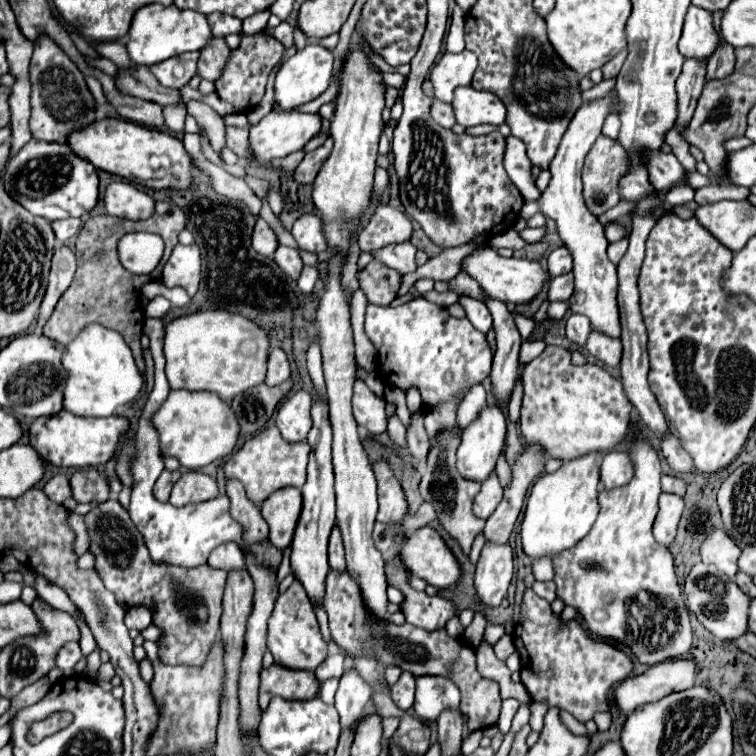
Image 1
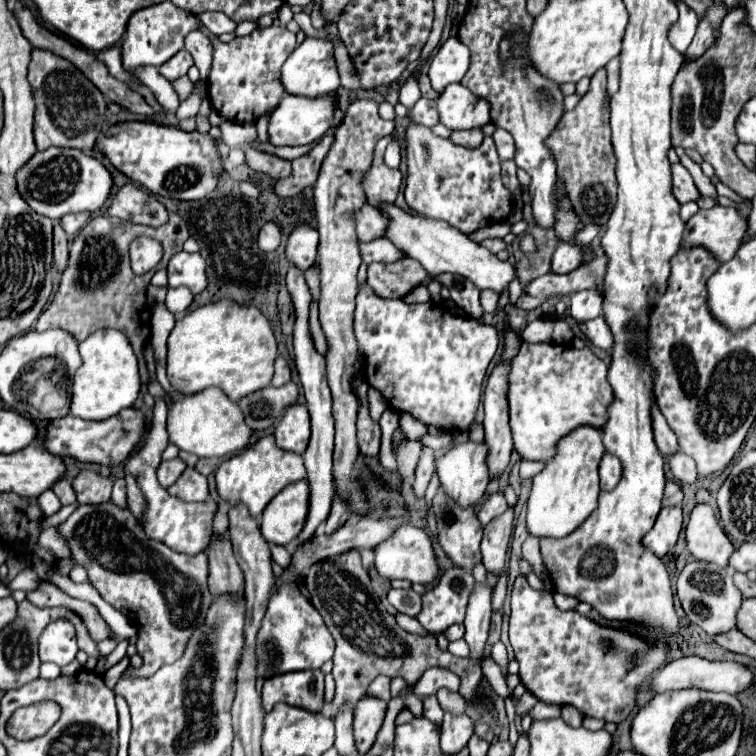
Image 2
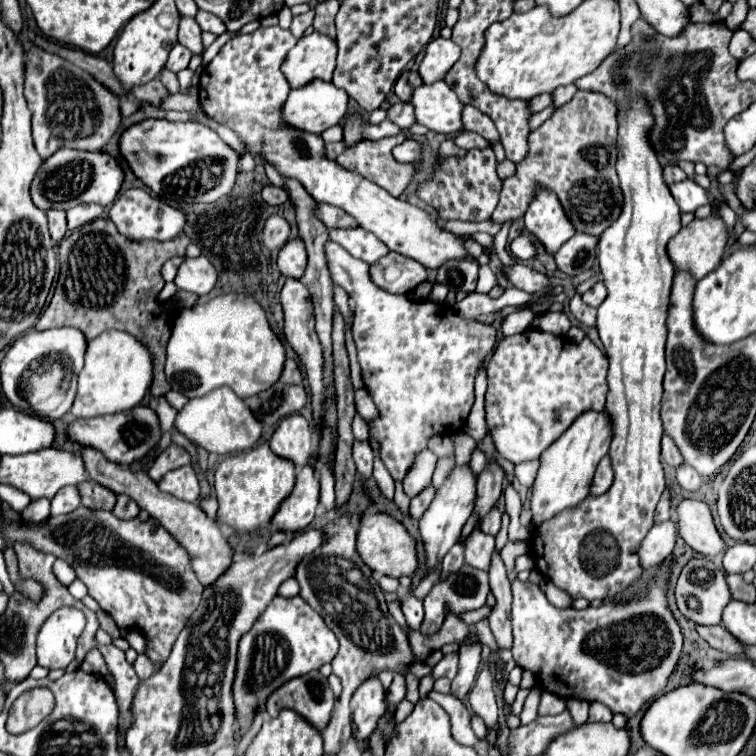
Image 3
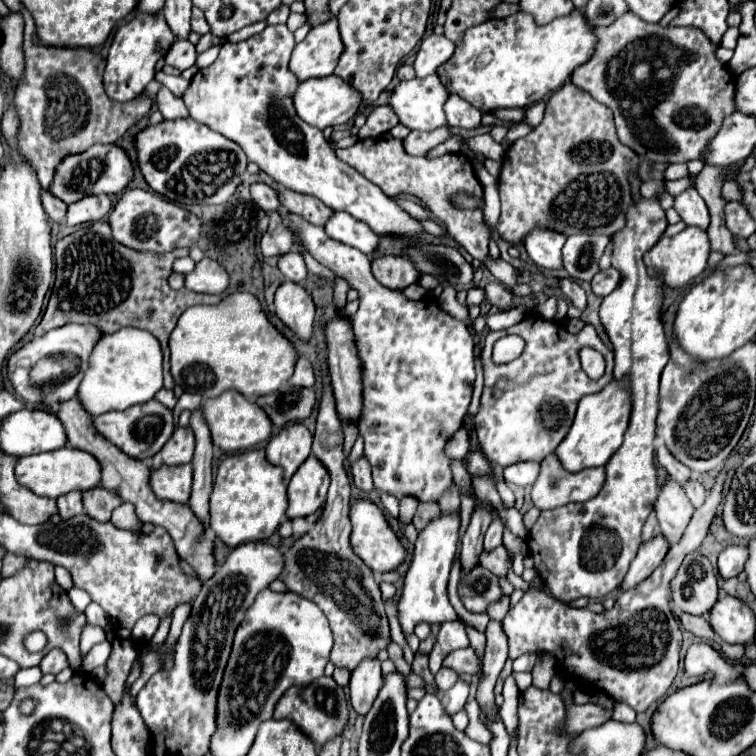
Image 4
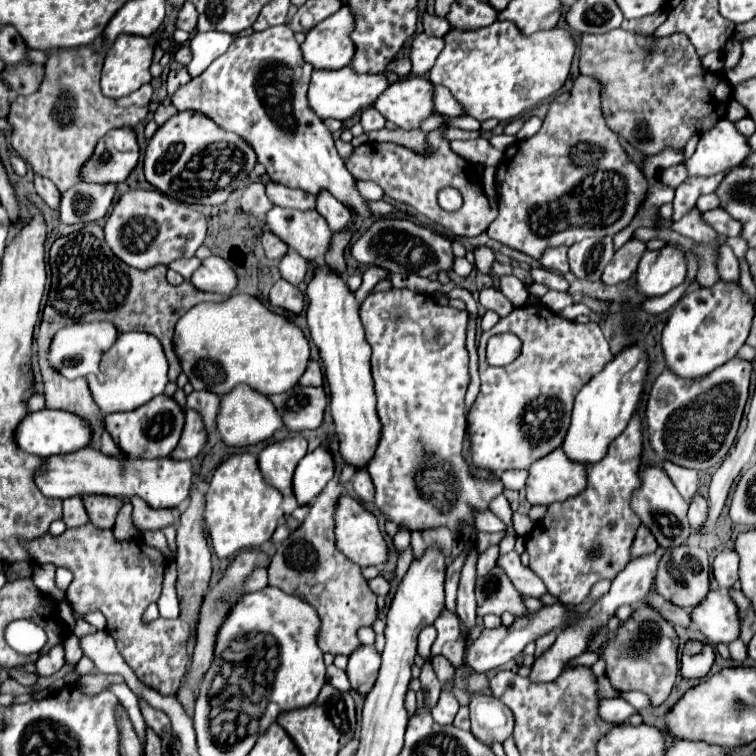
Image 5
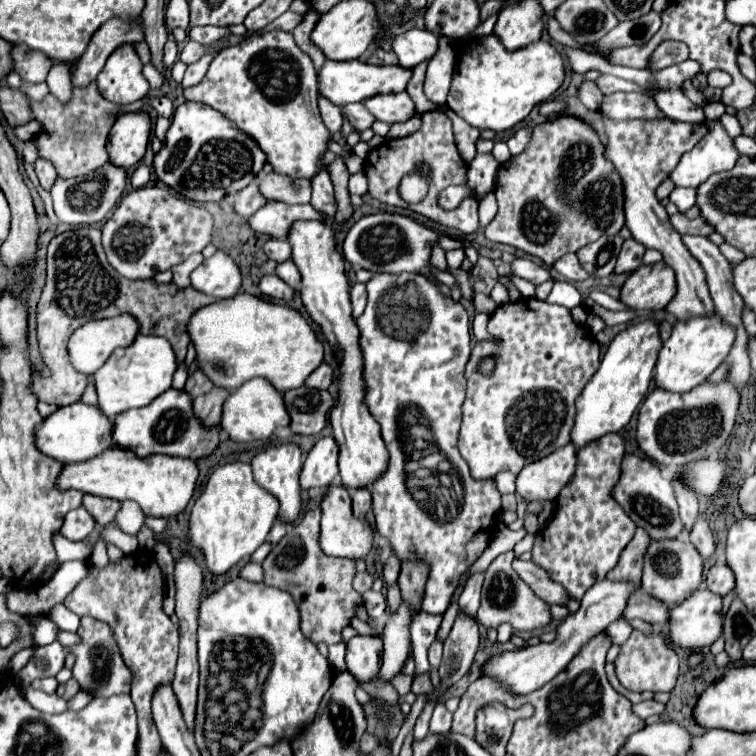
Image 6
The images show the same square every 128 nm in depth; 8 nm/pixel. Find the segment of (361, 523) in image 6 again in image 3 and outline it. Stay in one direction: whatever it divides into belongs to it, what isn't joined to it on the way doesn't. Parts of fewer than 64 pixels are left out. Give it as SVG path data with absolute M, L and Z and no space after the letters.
M364 514L362 524L358 530L358 554L372 570L400 578L400 576L414 576L418 570L418 552L416 552L416 540L408 534L404 524L394 520L386 514Z

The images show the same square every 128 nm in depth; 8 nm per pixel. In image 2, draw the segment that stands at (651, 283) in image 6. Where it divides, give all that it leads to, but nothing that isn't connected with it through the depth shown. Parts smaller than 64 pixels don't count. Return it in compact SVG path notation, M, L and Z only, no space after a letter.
M716 204L710 210L698 210L686 224L684 246L704 246L720 262L730 260L748 234L748 220L732 206Z

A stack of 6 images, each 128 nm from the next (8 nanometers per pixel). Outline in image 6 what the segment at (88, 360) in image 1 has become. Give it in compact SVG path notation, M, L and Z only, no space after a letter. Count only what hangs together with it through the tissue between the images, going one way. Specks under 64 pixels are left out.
M138 334L126 348L116 348L106 364L94 374L94 386L98 392L100 410L104 416L114 420L116 414L130 408L148 406L154 398L172 386L172 374L176 372L176 356L168 340L160 336Z

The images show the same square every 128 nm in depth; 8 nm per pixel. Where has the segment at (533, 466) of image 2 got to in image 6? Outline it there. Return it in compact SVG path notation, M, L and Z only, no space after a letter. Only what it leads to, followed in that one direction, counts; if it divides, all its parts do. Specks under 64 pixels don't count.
M500 472L496 476L496 484L498 484L498 490L502 494L514 494L516 492L516 474L512 474L512 472Z

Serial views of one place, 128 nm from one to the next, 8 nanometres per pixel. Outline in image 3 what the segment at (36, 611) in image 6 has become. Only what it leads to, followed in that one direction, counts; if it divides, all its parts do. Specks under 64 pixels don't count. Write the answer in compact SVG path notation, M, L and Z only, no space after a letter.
M60 558L54 562L53 573L64 586L68 586L76 578L74 568L66 560L60 560Z

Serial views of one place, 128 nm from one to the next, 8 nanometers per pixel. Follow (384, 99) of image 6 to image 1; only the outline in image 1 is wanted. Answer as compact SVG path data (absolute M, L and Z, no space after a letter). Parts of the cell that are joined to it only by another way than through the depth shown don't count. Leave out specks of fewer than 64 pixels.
M464 86L456 90L454 96L454 112L456 120L462 126L476 126L476 124L504 124L506 122L506 108L504 102L492 92L480 92L472 86Z

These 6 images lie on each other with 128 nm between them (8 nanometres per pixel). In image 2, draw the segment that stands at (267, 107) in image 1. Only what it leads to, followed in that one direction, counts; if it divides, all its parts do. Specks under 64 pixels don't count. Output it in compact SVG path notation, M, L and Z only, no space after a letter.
M224 122L220 126L224 142L230 148L244 148L252 142L258 142L258 132L256 132L256 122L246 122L246 124L238 124L238 122Z

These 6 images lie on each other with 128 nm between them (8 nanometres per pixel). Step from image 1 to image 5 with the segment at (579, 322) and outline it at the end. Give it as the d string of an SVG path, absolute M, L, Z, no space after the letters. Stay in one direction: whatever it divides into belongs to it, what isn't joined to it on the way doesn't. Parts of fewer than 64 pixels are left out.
M630 240L626 242L610 260L610 264L604 268L602 272L602 284L606 286L614 286L614 284L620 284L620 282L626 282L630 276L636 274L636 266L638 266L638 260L642 256L642 252L646 250L644 242L642 240Z

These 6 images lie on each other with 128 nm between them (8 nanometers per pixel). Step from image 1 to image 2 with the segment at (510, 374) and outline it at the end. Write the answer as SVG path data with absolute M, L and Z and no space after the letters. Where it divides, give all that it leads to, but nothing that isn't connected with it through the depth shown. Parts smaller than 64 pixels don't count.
M506 328L504 332L504 346L502 346L502 356L496 362L486 390L484 390L484 410L486 410L486 418L484 418L484 430L486 430L486 444L490 448L488 454L488 466L490 466L490 476L494 474L502 474L502 470L508 466L510 456L512 456L512 436L510 436L510 424L508 424L508 372L510 372L510 362L516 356L518 348L522 344L522 338L512 330Z

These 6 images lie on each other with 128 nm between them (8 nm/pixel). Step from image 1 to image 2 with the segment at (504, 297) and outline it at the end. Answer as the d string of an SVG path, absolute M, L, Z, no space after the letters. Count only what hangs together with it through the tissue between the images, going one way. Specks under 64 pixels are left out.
M382 204L380 208L392 216L392 224L388 228L386 238L392 240L410 258L418 260L430 276L438 276L442 272L452 272L452 274L472 280L482 290L488 288L488 290L494 290L500 294L504 290L508 290L510 282L516 278L516 268L508 260L506 262L498 260L496 254L492 254L488 248L472 242L466 234L458 232L450 224L444 224L440 220L428 220L428 218L416 216L416 214L408 214L394 204Z

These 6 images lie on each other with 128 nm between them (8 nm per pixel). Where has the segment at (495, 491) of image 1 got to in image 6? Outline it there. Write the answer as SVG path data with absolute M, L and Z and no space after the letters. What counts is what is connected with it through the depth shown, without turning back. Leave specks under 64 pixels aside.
M484 572L472 574L468 582L464 584L464 590L460 594L460 610L464 610L468 616L474 616L480 606L480 588L484 582Z

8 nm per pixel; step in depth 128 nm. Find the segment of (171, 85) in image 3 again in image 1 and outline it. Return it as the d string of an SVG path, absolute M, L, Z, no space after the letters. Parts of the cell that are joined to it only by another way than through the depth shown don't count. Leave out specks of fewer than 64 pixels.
M186 102L186 110L190 116L196 118L198 126L208 134L210 138L210 144L216 152L220 152L224 146L226 146L226 140L224 140L224 120L206 104L202 102Z

